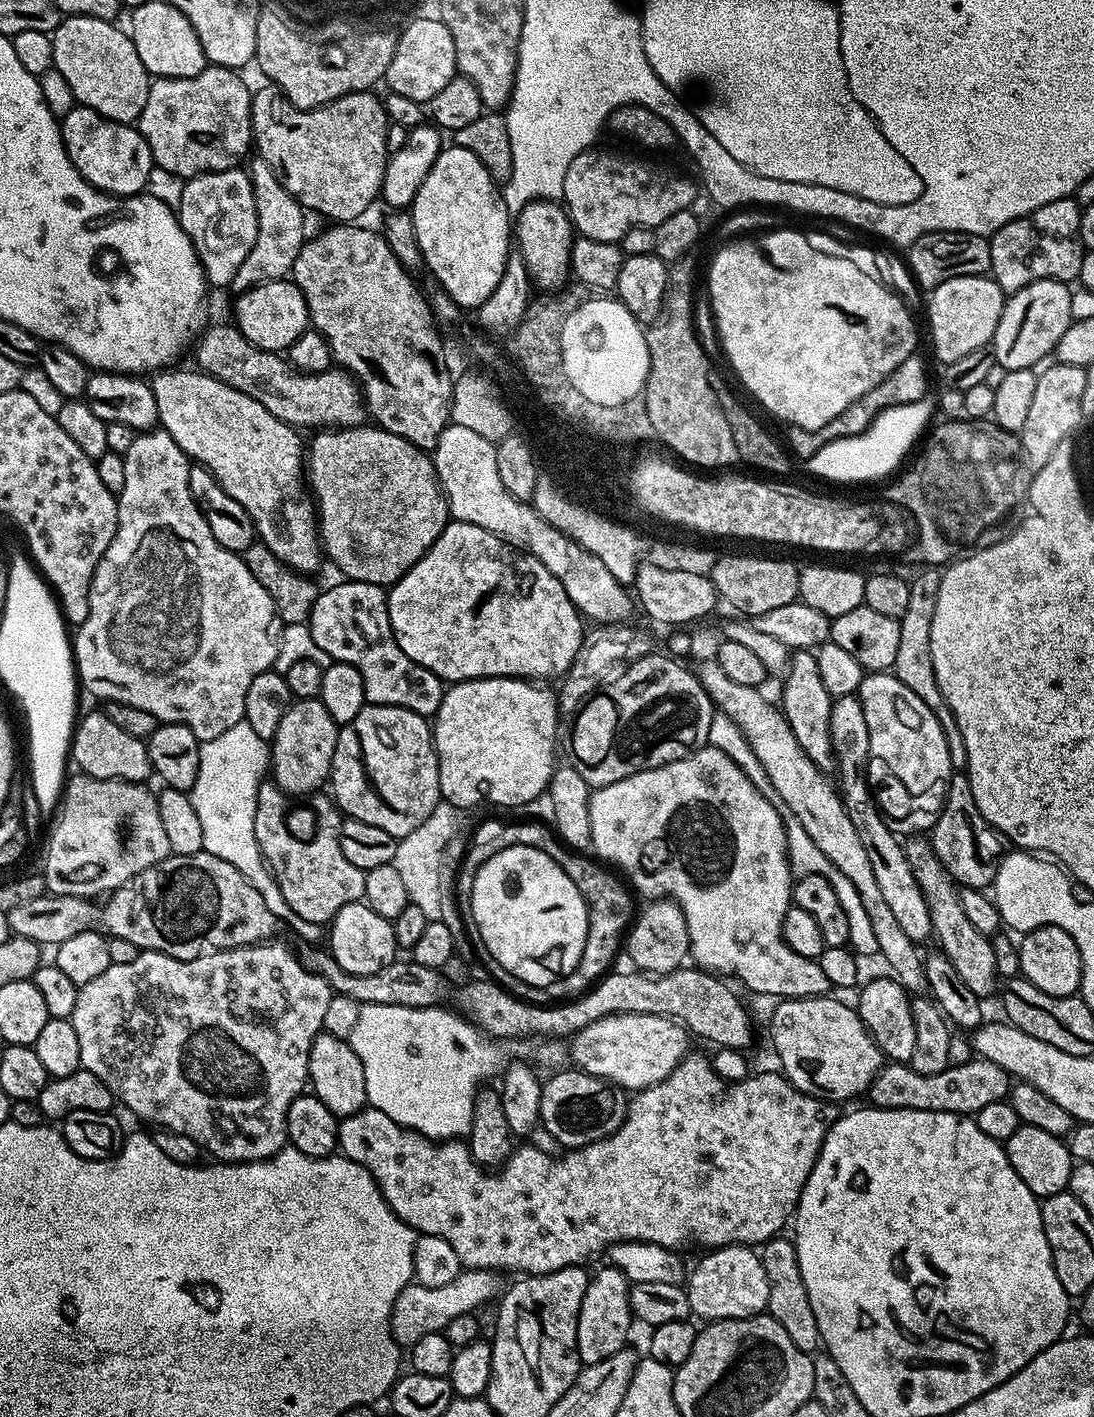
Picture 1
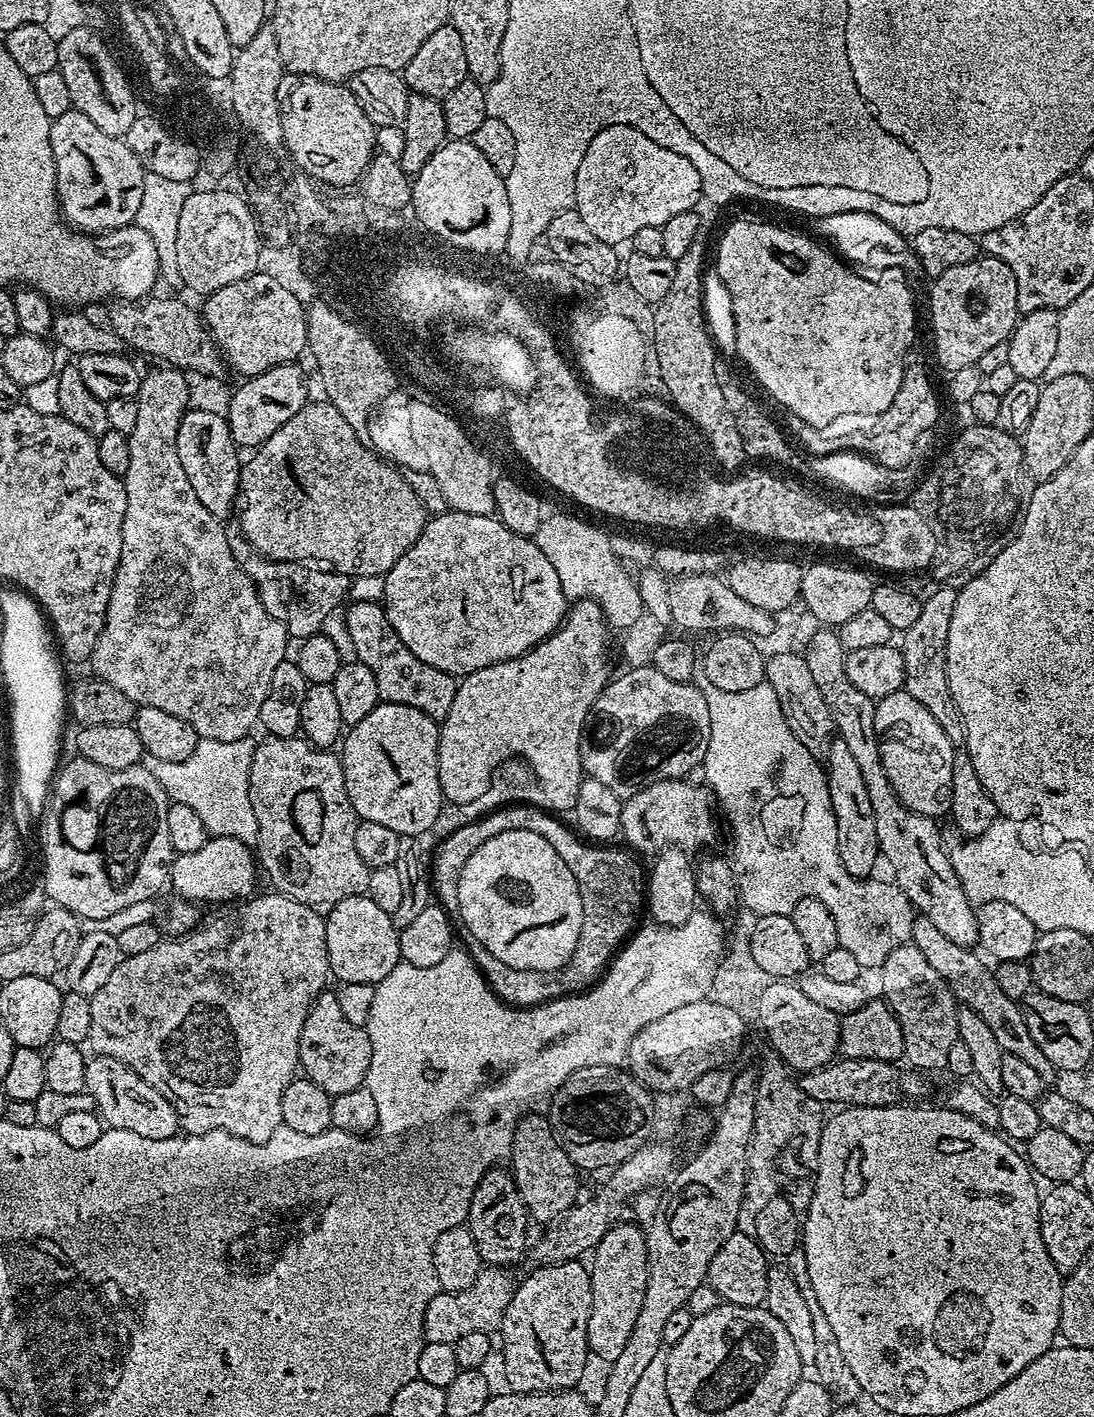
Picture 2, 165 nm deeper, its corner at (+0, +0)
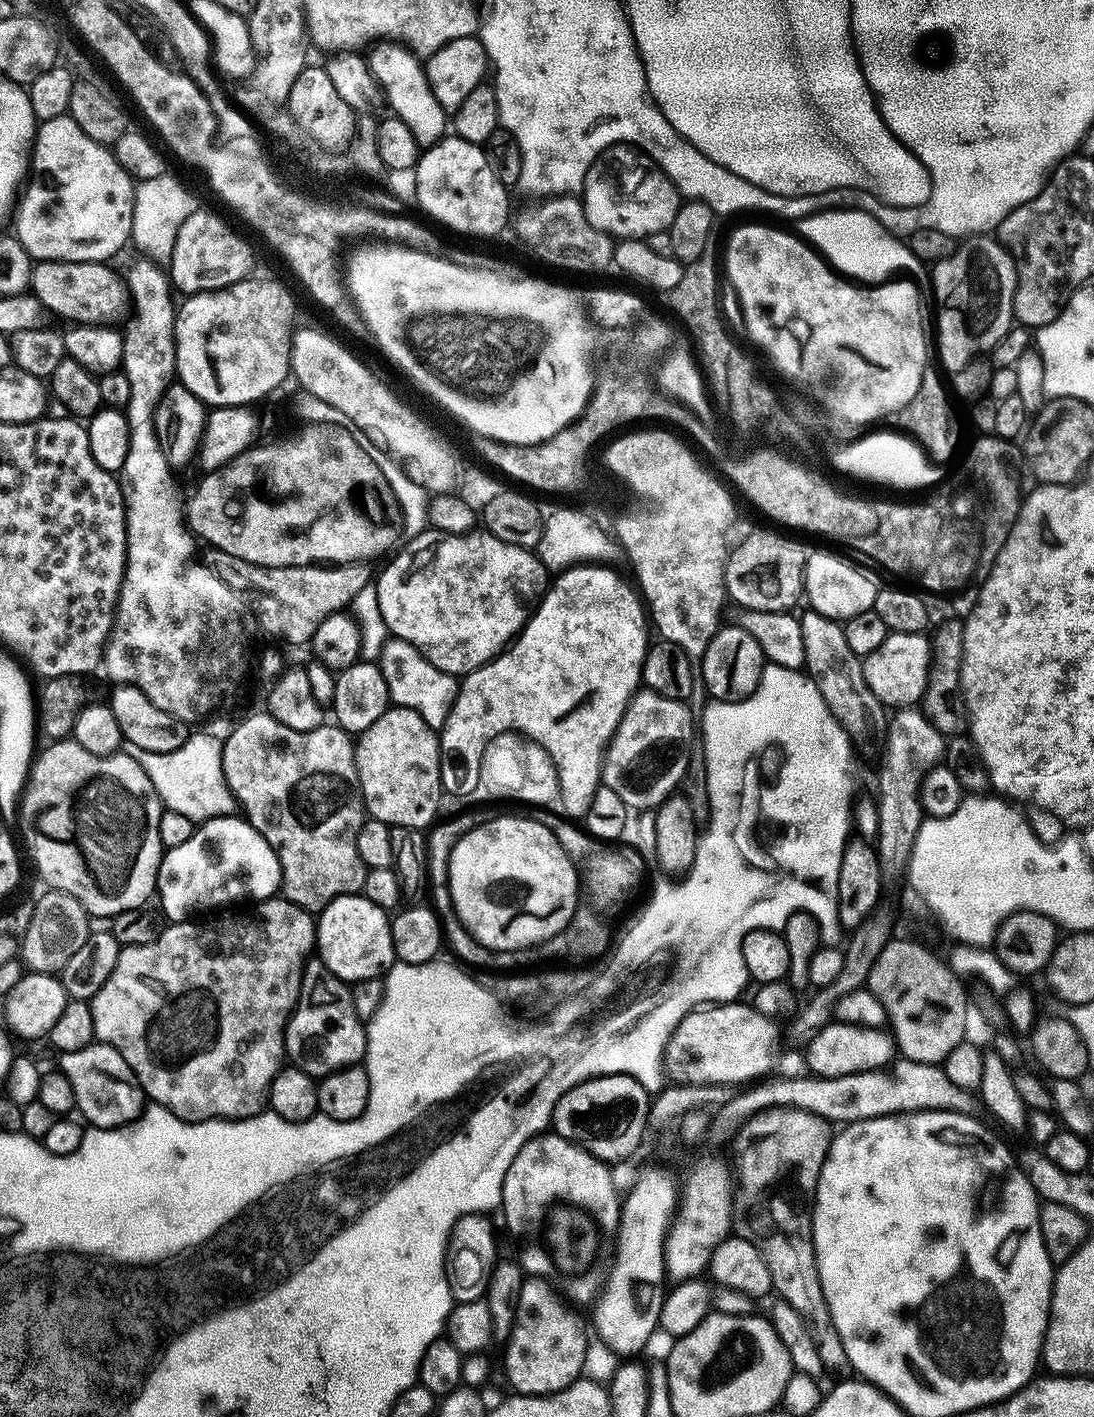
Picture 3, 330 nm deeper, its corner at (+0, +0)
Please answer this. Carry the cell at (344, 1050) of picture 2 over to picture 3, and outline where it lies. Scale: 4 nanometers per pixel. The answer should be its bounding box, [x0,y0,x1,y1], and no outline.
[284,958,368,1078]

